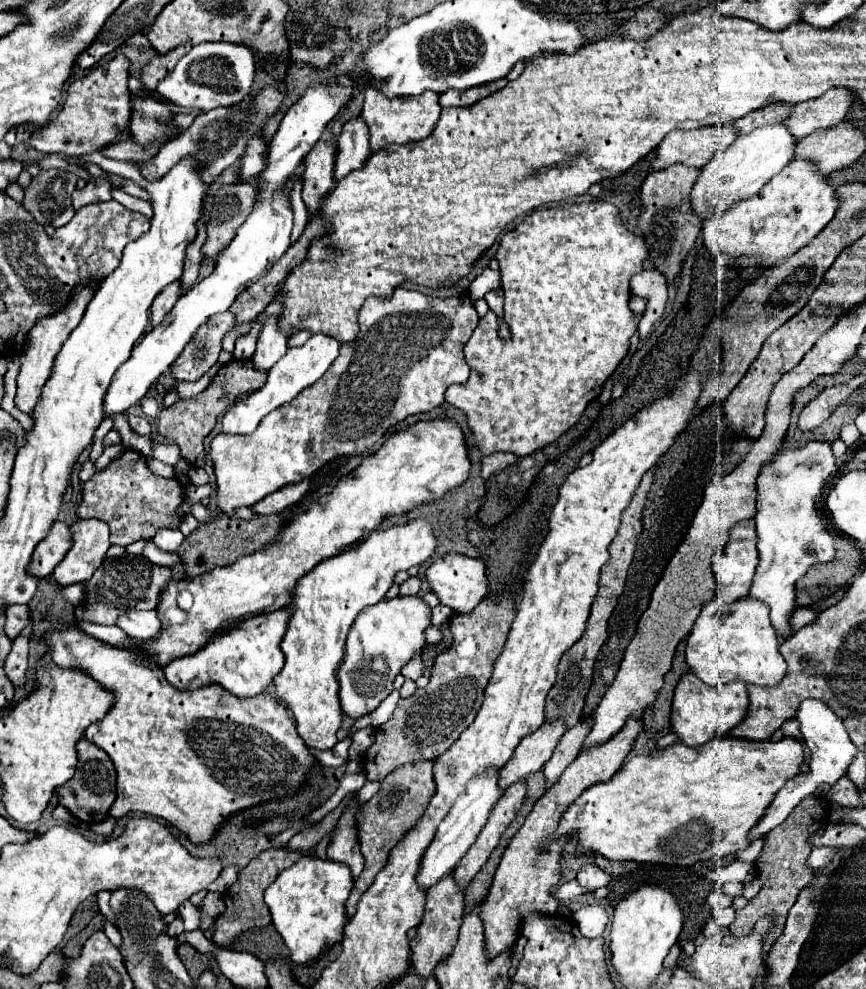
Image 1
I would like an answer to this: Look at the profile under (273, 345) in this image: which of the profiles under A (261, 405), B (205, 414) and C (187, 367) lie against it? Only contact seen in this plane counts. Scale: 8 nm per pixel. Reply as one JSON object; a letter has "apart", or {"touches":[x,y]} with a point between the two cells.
{"A":{"touches":[276,363]},"B":{"touches":[255,369]},"C":"apart"}

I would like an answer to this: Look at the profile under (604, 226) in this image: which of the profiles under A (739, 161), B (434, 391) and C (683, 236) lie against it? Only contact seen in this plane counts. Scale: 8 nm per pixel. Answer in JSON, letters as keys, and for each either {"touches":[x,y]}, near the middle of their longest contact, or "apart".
{"A":"apart","B":{"touches":[466,363]},"C":{"touches":[647,245]}}

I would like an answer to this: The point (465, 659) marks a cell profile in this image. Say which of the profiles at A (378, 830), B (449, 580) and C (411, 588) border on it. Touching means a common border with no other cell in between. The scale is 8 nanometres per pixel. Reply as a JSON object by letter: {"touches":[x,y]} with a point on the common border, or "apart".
{"A":{"touches":[406,764]},"B":{"touches":[473,607]},"C":"apart"}

